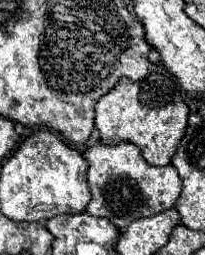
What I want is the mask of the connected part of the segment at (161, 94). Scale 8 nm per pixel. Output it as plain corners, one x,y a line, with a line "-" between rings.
150,73
148,77
132,83
132,81
120,81
112,93
106,93
96,103
96,129
100,131
100,141
106,145
116,145
120,141
130,141
140,147
142,157
148,161
148,165
168,165
172,155
176,153
180,139
184,137
188,123
188,105
184,103
184,97
180,89
176,89
176,81
172,81
170,75
162,73

